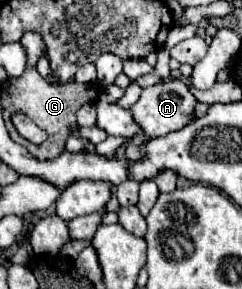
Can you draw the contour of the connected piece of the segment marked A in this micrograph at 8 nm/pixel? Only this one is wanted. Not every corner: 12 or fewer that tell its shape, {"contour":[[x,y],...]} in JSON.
{"contour":[[185,80],[143,88],[129,108],[147,136],[189,124],[197,98]]}

